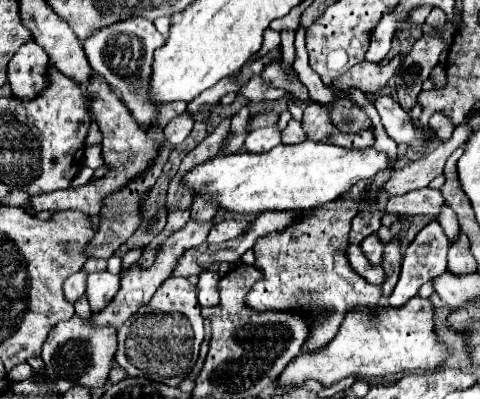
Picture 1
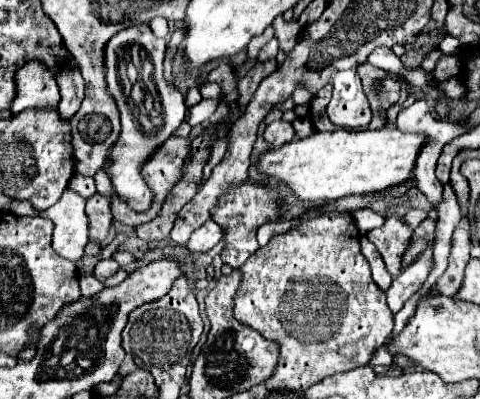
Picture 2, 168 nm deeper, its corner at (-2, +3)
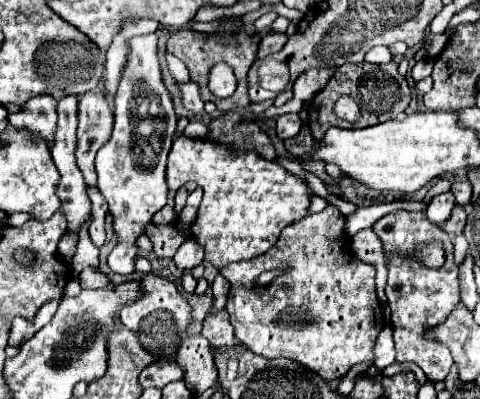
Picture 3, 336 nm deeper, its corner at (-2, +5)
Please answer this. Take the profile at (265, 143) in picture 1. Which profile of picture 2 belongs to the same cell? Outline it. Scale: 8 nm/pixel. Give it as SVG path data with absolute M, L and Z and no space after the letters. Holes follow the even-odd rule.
M280 119L280 121L274 121L274 123L270 123L270 125L266 127L264 139L266 139L272 147L280 147L280 145L284 145L284 143L288 143L288 141L294 139L294 127L292 127L292 123L282 121L282 119Z

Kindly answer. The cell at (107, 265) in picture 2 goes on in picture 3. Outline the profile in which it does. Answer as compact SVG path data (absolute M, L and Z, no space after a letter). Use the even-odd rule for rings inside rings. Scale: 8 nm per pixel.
M138 35L132 37L130 55L122 71L122 79L114 97L114 131L112 139L96 155L96 173L98 189L110 205L114 217L114 231L120 235L120 245L108 255L108 267L114 273L128 275L134 271L136 257L136 237L144 233L144 227L150 223L152 215L166 205L166 157L176 135L178 117L174 113L172 95L164 85L162 69L158 61L158 35ZM154 95L160 97L162 115L144 115L140 109L142 103L148 103Z

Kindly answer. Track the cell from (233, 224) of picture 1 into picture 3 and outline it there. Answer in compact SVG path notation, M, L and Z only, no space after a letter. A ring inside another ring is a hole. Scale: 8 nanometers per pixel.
M192 237L186 239L186 241L180 245L178 253L174 255L174 261L176 261L176 265L178 265L180 271L194 269L196 265L202 263L202 259L204 259L204 249L202 249L202 245L200 245L196 239L192 239Z

